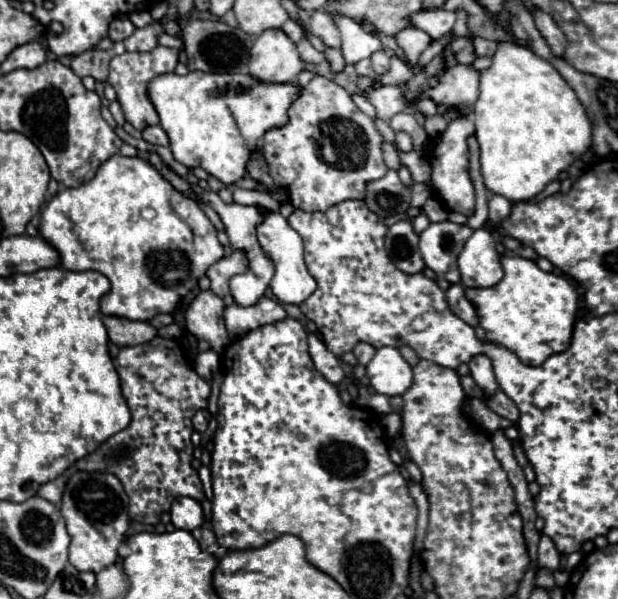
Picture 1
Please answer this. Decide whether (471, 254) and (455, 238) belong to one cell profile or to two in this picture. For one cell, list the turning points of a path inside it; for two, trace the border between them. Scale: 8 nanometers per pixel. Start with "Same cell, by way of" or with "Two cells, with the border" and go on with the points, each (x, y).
Two cells, with the border (460, 282), (457, 258), (462, 252), (466, 241), (474, 233), (474, 230)

